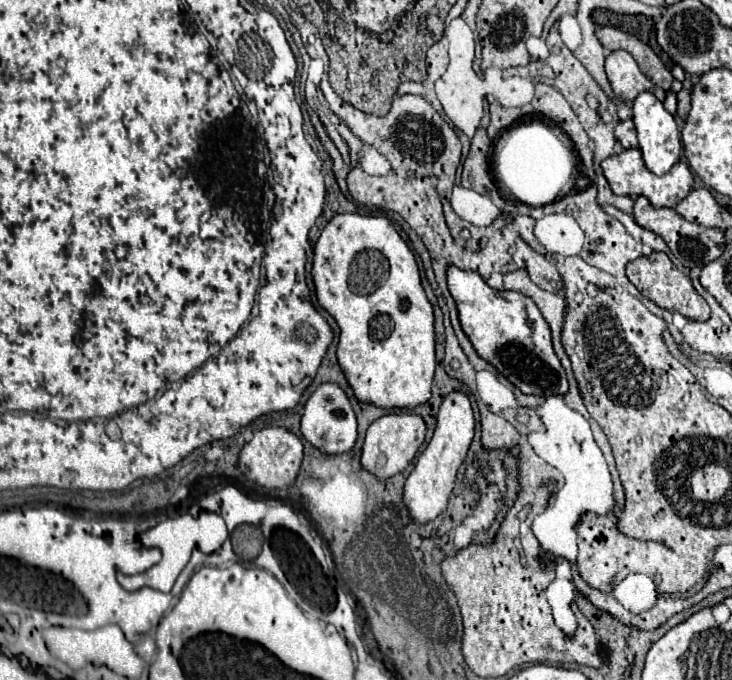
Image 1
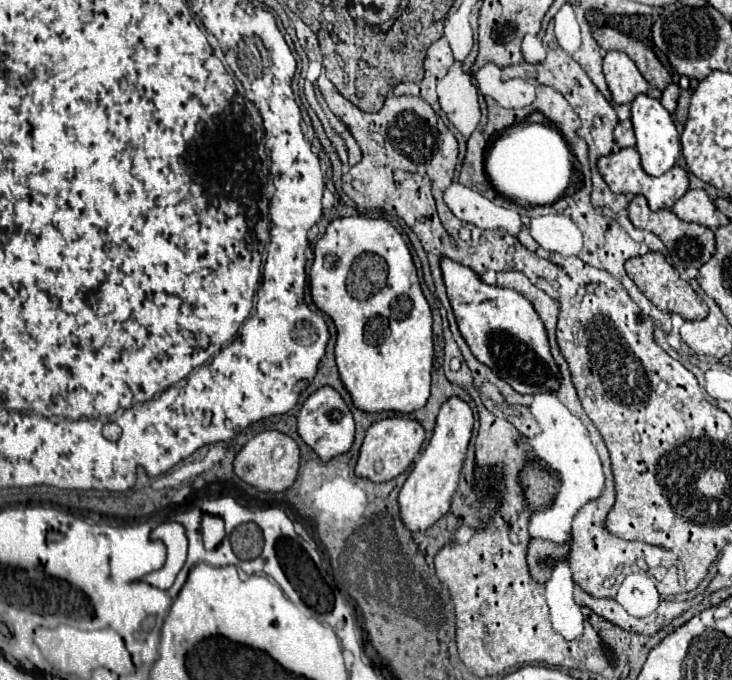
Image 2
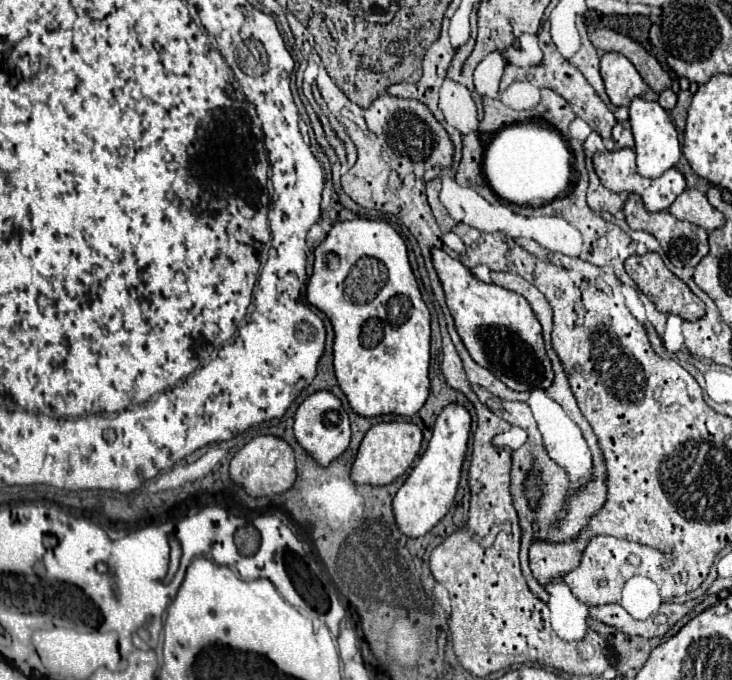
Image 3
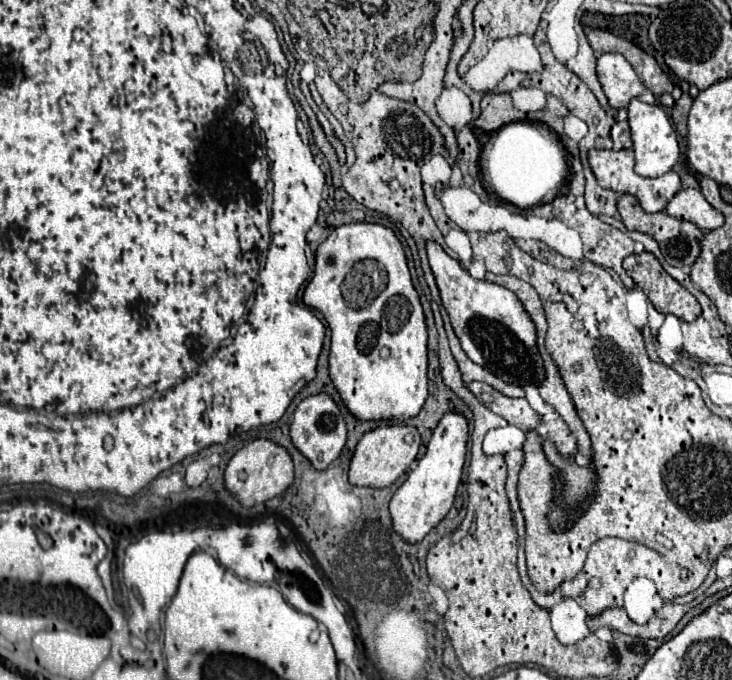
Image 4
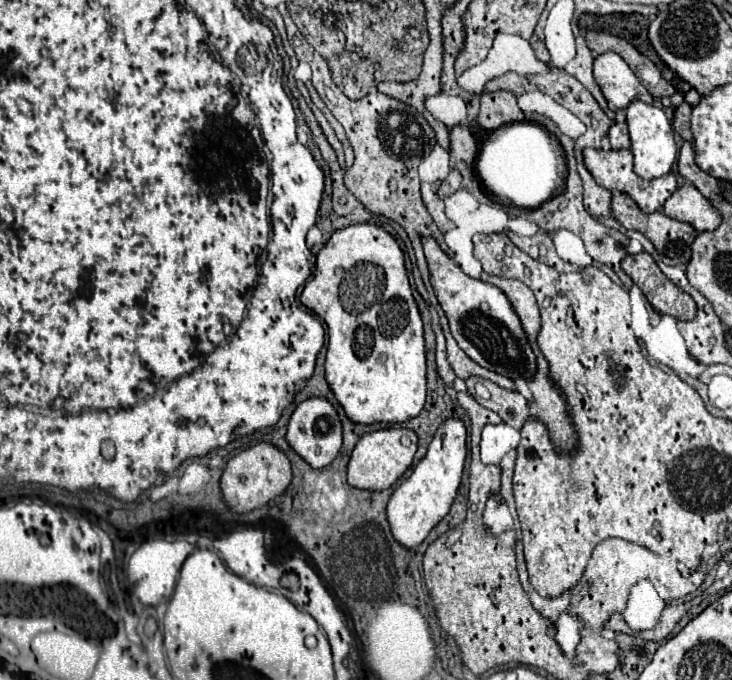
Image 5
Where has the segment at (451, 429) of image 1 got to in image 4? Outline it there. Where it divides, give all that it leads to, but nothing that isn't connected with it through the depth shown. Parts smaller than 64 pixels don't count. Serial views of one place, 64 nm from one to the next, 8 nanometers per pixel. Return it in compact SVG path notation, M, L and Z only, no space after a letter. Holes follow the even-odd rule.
M446 412L432 432L426 446L426 454L418 460L414 472L408 474L406 482L394 492L390 500L390 514L394 530L406 542L420 542L452 508L454 496L462 478L468 442L468 420L460 412Z

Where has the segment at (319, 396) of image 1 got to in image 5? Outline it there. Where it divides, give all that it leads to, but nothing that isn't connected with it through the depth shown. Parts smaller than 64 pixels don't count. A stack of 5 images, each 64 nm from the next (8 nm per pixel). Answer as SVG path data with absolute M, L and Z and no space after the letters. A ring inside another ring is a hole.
M308 398L300 402L290 416L286 440L294 448L294 452L300 454L312 468L328 466L342 448L342 424L338 412L326 398Z

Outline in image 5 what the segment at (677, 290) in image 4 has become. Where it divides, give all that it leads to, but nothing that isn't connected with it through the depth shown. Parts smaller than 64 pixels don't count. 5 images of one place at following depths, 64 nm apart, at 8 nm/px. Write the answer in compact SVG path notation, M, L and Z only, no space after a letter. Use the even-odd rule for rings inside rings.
M648 252L628 254L622 260L622 270L644 292L648 302L658 314L670 314L678 320L692 320L696 316L696 302L688 292L676 288L668 280Z

